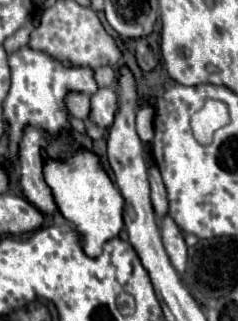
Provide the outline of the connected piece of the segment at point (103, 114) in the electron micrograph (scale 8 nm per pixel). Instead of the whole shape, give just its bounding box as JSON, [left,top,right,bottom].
[89,88,119,128]

